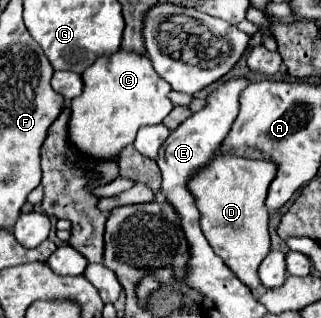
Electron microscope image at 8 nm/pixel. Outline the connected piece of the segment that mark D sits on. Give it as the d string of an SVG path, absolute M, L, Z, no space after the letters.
M217 152L213 162L199 170L189 182L189 190L193 192L201 212L201 230L207 242L211 244L213 252L229 266L229 270L239 276L247 288L251 288L253 294L257 294L261 288L261 280L257 276L259 264L271 248L265 198L273 178L275 164L271 162L235 158L231 154Z

